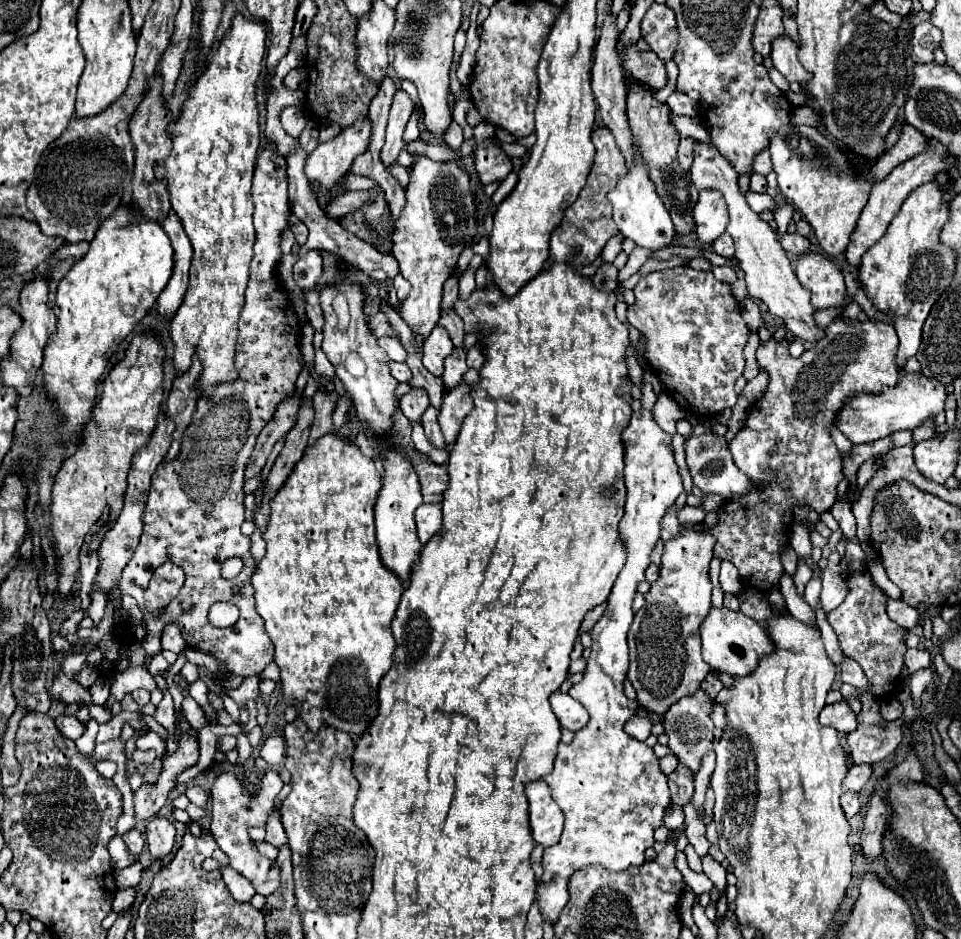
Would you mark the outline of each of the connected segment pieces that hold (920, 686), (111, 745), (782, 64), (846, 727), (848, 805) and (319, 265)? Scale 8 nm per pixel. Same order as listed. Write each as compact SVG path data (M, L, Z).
M919 670L911 676L909 680L909 686L911 686L911 692L913 692L913 702L915 702L915 710L919 710L922 706L921 694L925 690L925 686L931 682L931 670Z
M117 738L117 740L97 744L95 752L91 756L87 756L87 760L91 764L95 764L97 760L113 760L113 762L117 762L119 772L121 772L125 768L125 742L121 738Z
M783 34L781 38L777 38L777 42L773 42L771 60L773 66L787 78L787 82L803 84L809 80L809 72L797 60L797 44L789 36Z
M841 700L841 702L835 702L835 704L827 704L819 716L821 724L825 726L833 726L837 732L853 732L857 728L857 716L855 712L851 710L849 702Z
M845 792L841 796L841 808L847 818L853 818L859 812L859 796L855 792Z
M307 250L299 262L295 264L293 268L293 274L295 274L295 282L301 286L301 288L311 288L317 284L319 276L323 272L323 256L321 256L321 250Z

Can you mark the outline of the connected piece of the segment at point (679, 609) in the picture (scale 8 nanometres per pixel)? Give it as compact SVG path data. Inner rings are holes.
M681 524L677 538L665 542L661 578L645 594L645 606L635 614L629 630L631 666L627 678L637 690L637 702L655 714L665 714L671 704L693 694L711 670L701 658L699 626L711 608L709 562L715 538L697 524Z

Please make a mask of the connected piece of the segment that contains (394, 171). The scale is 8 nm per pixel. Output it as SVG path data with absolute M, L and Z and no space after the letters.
M385 166L387 168L387 172L393 176L393 178L397 178L399 180L399 184L401 184L401 188L405 188L407 184L409 184L409 172L407 172L407 168L403 168L403 166Z

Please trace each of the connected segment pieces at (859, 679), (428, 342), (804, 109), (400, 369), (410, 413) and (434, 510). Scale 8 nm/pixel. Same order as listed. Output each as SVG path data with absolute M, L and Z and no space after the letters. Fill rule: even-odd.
M847 656L841 662L841 680L845 684L855 686L861 692L869 692L871 690L871 682L865 678L863 668L859 666L859 662L853 660L853 658L847 658Z
M435 326L423 344L423 366L433 376L443 376L443 360L445 356L451 354L451 350L453 350L453 342L447 330L441 326Z
M799 106L799 108L795 108L793 114L791 114L791 122L793 122L793 124L817 126L817 122L821 122L821 116L815 114L811 106Z
M389 362L389 372L397 382L409 382L411 380L411 370L407 364L397 364L397 362Z
M413 386L401 400L399 400L399 406L403 410L403 414L409 418L409 420L421 420L421 414L427 410L429 406L429 396L425 394L425 390Z
M421 504L415 512L415 520L417 520L417 532L419 532L421 544L429 542L429 538L443 526L441 524L441 504L437 506Z

